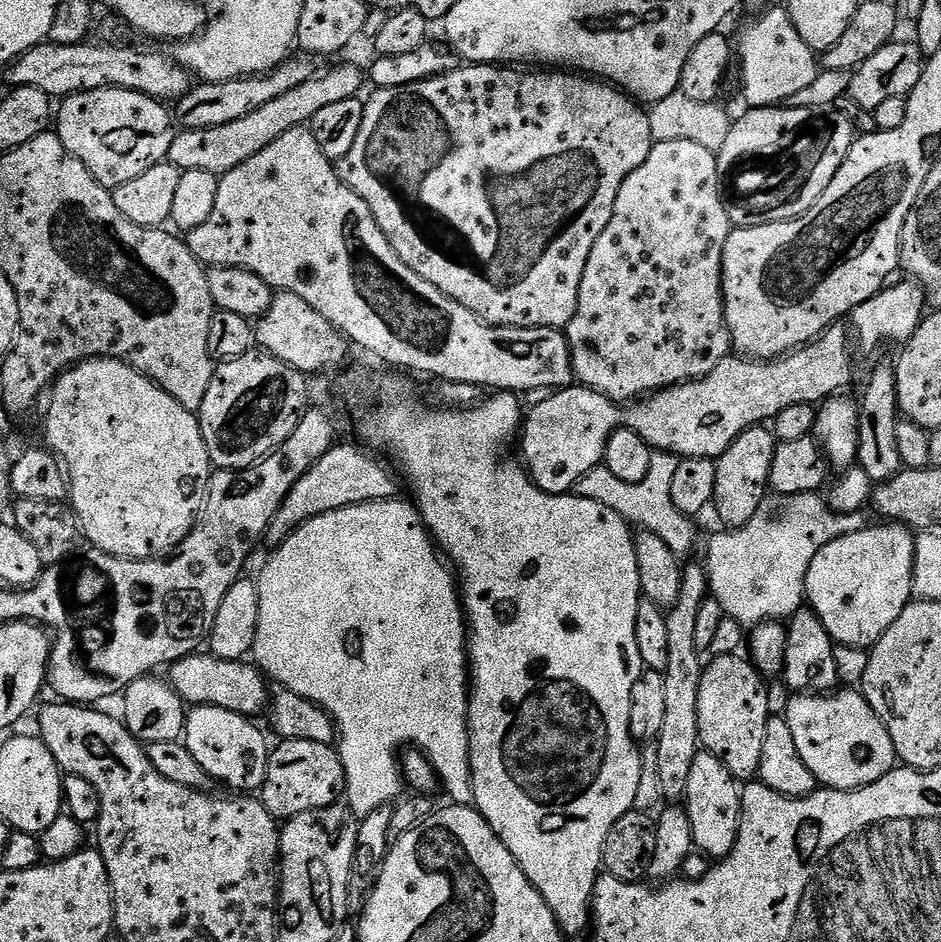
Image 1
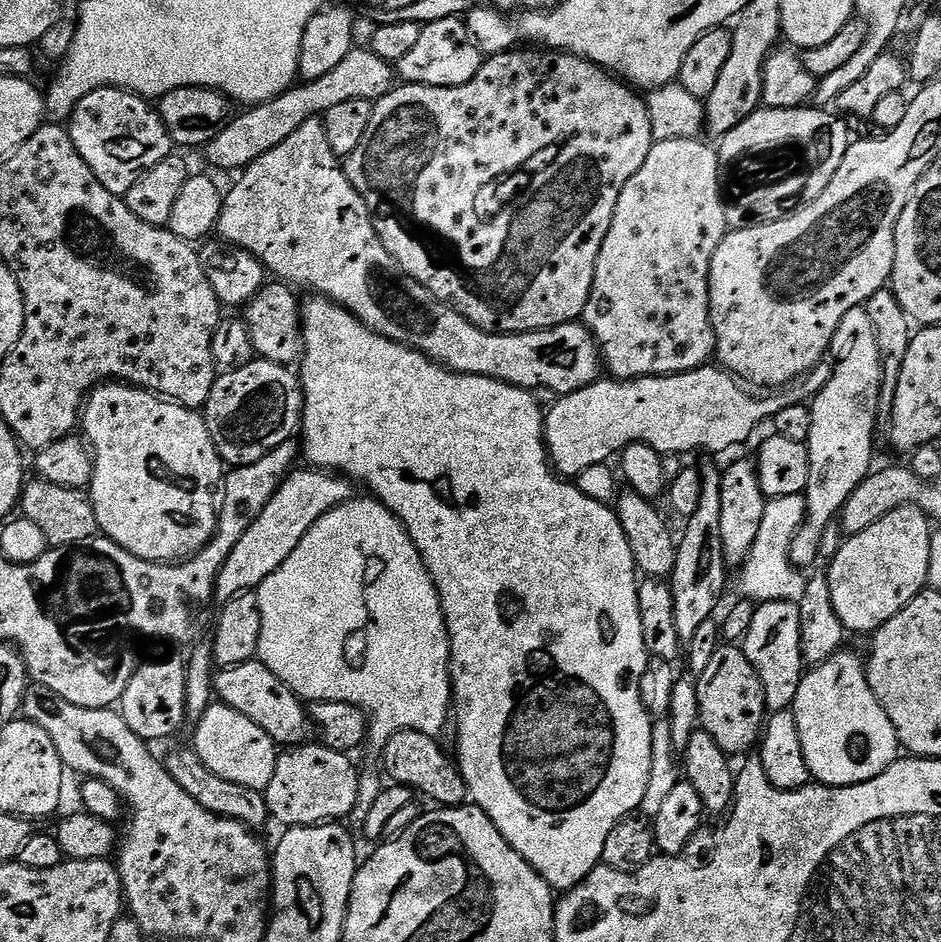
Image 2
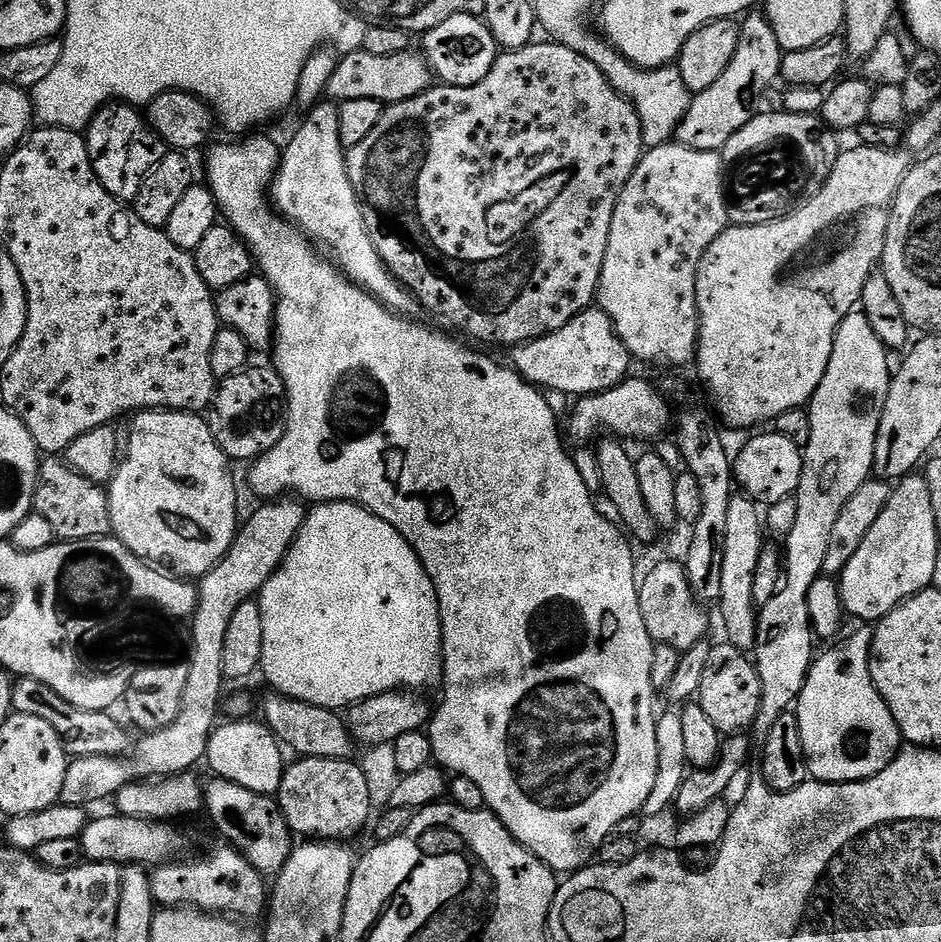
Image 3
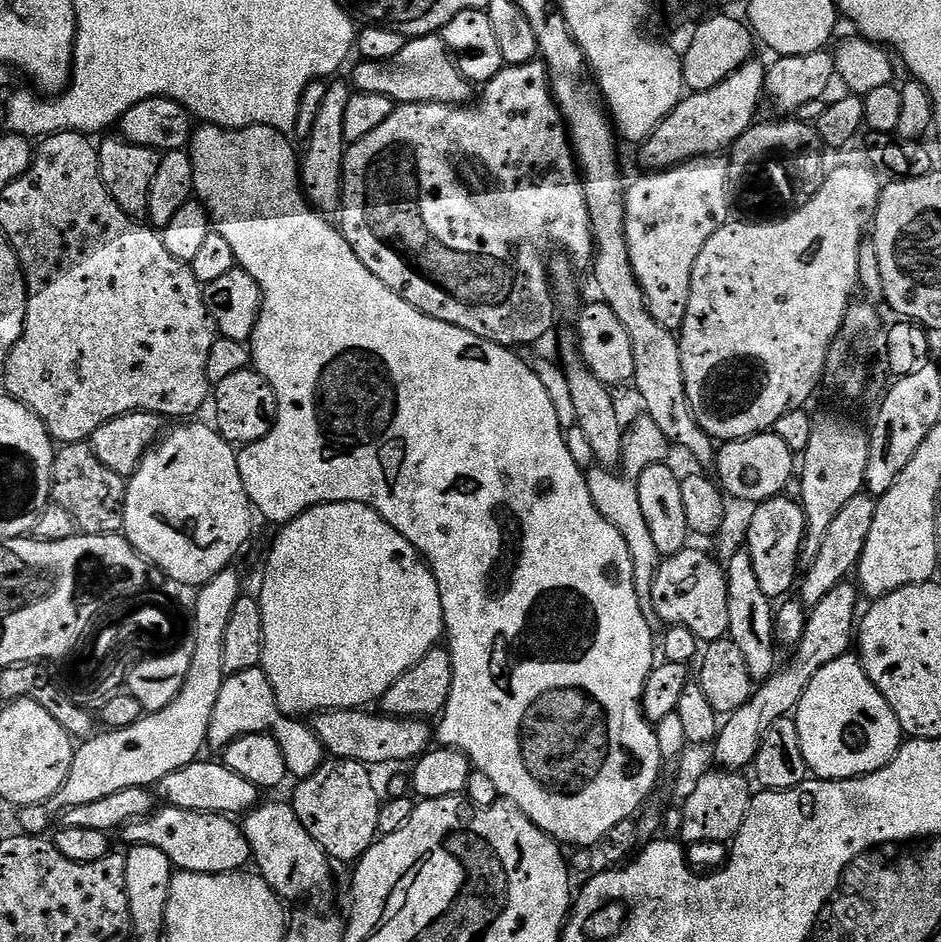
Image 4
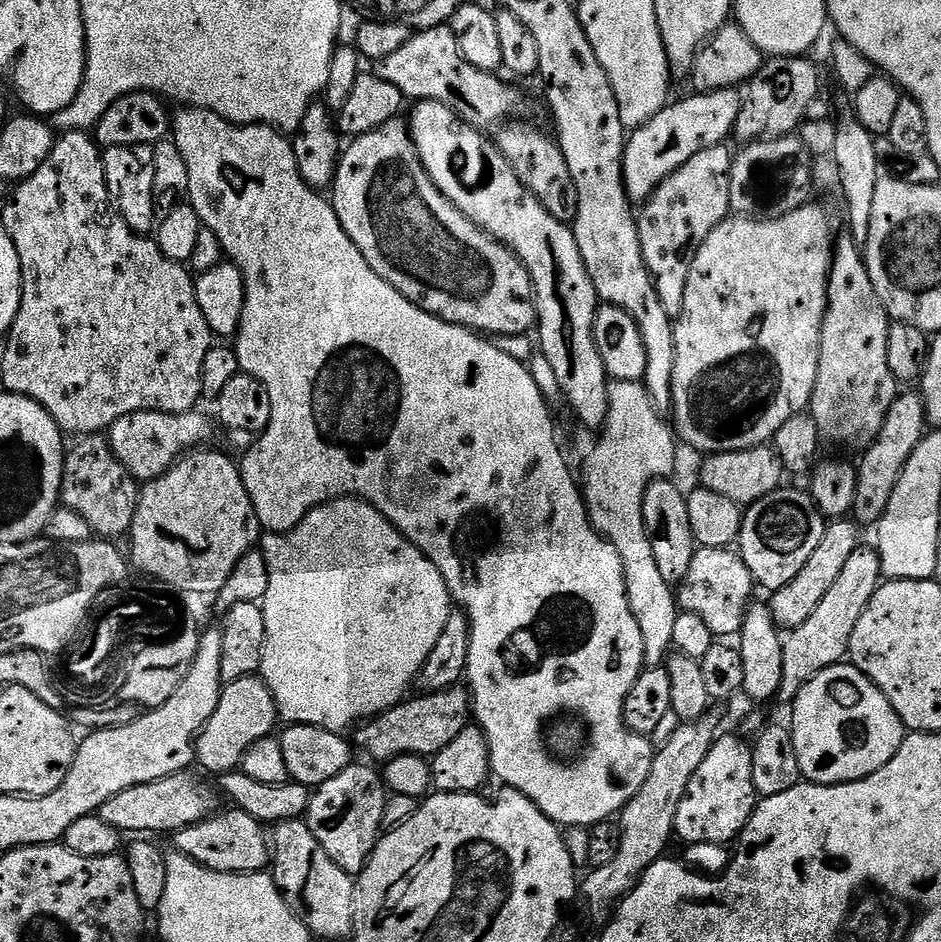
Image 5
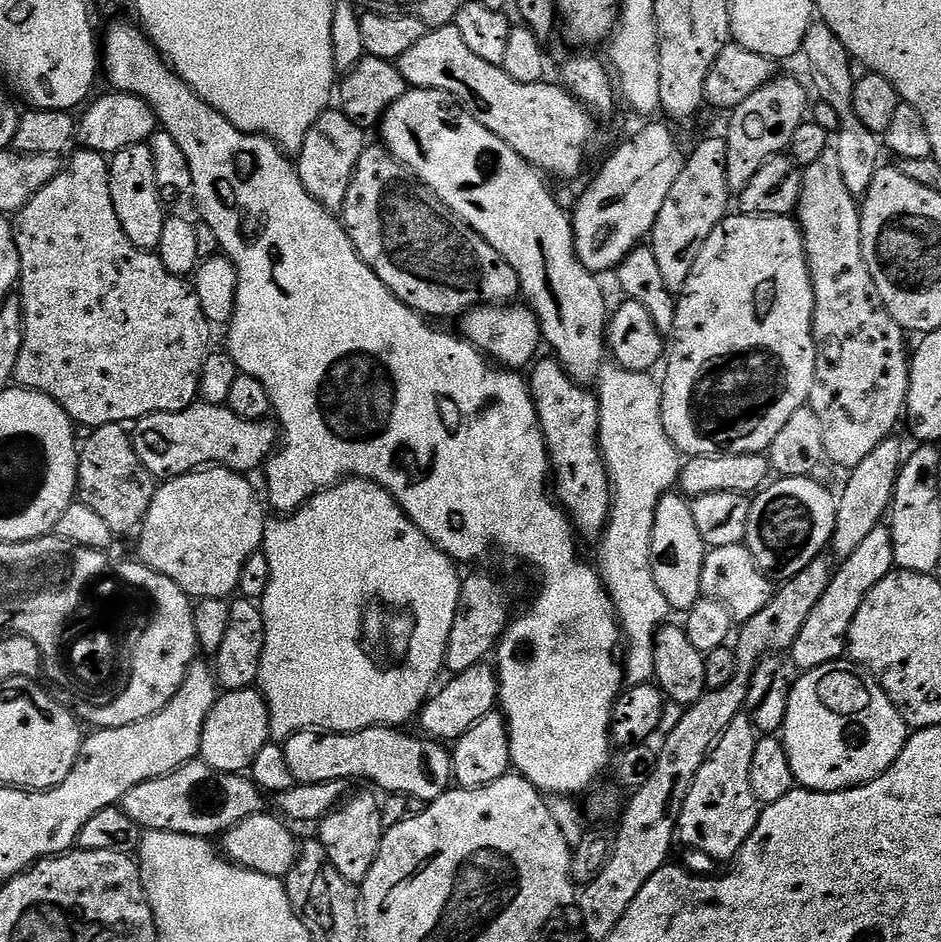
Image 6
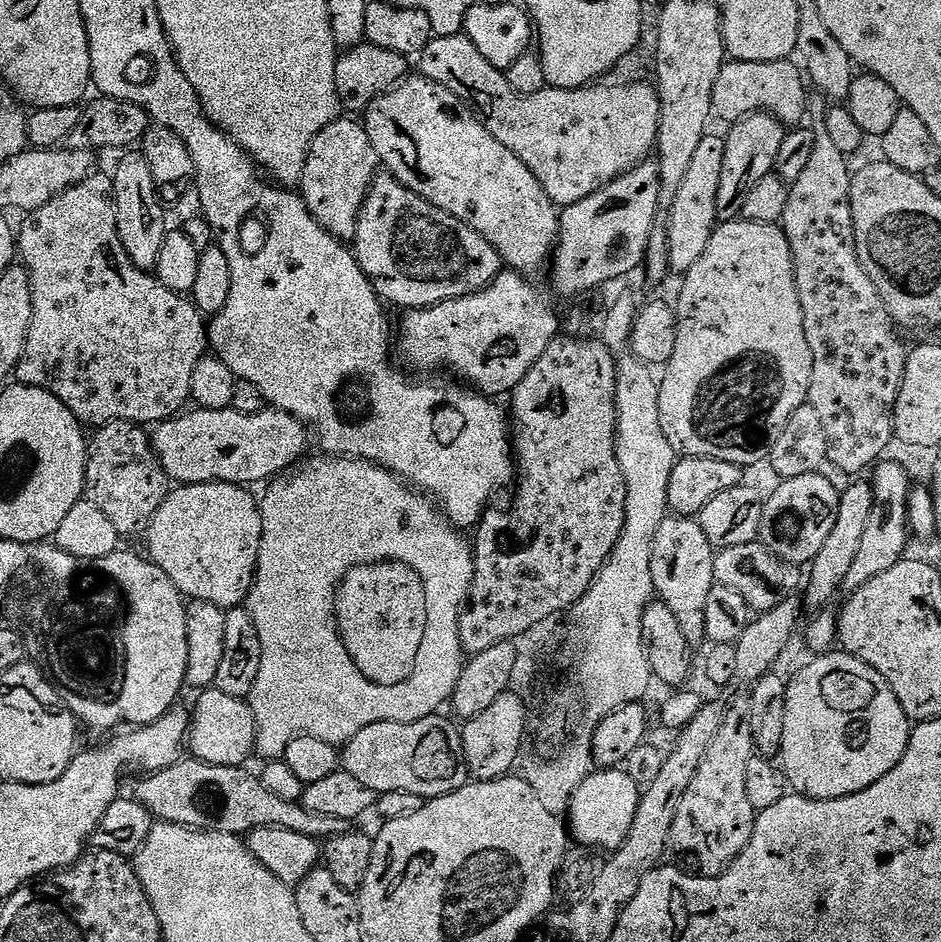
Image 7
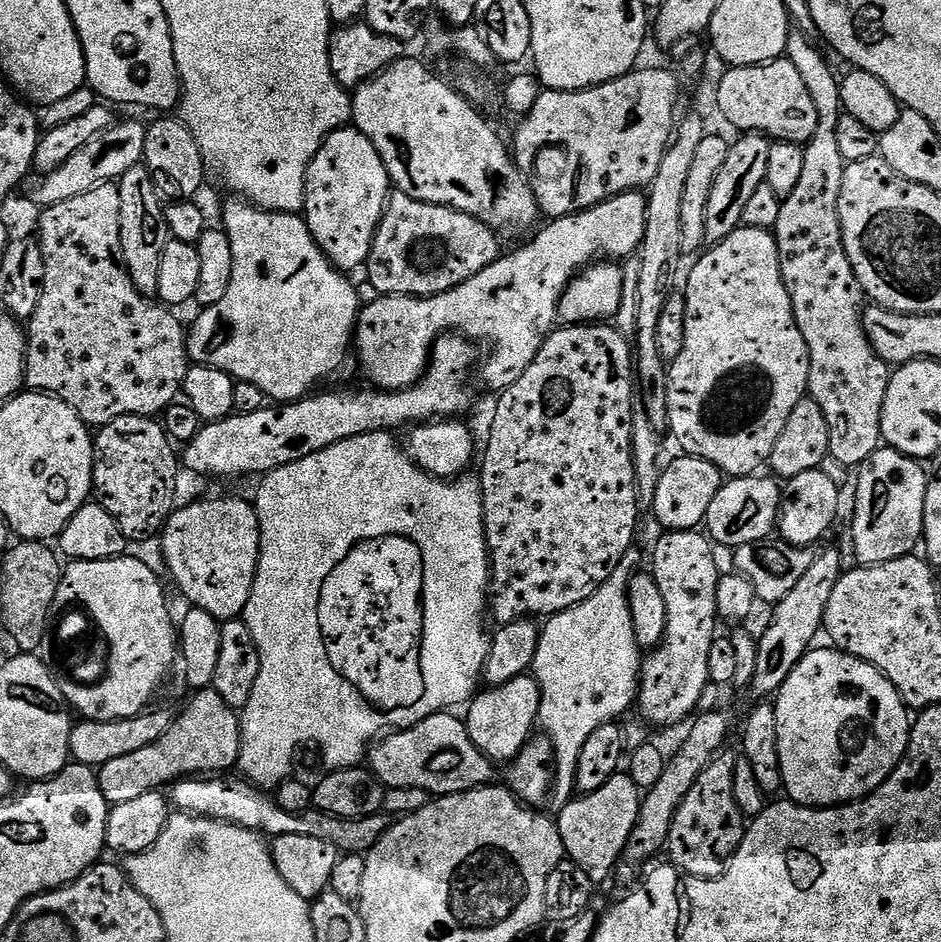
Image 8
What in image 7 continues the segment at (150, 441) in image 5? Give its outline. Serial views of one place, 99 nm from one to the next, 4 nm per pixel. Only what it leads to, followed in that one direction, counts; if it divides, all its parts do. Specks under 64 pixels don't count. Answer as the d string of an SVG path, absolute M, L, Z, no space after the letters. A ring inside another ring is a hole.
M268 406L258 414L242 414L231 407L191 411L155 425L150 436L162 470L169 481L180 486L211 483L263 485L299 465L308 448L308 440L310 444L310 432L304 423L279 408Z

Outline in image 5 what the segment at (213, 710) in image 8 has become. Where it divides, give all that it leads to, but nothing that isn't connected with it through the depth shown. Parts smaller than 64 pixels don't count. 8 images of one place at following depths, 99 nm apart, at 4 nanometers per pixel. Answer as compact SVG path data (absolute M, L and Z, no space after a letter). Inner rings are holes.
M247 676L225 685L221 689L217 709L197 737L197 763L216 776L235 771L243 763L249 746L269 735L270 727L277 722L276 703L263 677Z

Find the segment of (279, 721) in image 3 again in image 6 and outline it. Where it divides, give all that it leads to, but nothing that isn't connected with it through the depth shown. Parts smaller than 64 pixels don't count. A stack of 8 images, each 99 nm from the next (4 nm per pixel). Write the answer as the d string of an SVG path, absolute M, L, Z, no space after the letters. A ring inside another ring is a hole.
M481 662L470 666L470 670L457 672L444 689L437 691L420 709L419 731L425 737L439 742L455 742L466 730L470 730L486 714L490 714L498 704L496 670L491 663Z

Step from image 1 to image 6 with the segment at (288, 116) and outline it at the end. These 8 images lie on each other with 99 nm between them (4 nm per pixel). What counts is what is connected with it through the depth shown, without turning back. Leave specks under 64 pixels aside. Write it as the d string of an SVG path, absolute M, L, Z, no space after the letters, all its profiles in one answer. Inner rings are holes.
M455 23L444 24L440 28L431 29L419 40L411 50L406 50L398 61L402 78L406 78L409 86L414 88L437 88L450 94L472 117L486 130L498 134L502 142L506 142L526 163L549 177L561 176L568 182L571 176L576 176L584 168L584 159L588 156L588 143L596 132L597 121L593 113L589 112L579 100L572 97L572 93L559 83L551 84L523 84L514 82L510 74L504 72L499 64L491 64L478 58L470 46L466 46L466 38L462 38L462 30L458 30Z

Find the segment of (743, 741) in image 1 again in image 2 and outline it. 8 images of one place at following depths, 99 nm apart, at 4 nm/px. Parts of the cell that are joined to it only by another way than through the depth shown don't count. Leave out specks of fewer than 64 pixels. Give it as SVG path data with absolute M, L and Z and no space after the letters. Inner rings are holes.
M721 646L716 649L714 658L702 670L696 680L698 690L698 710L700 711L699 727L718 742L725 754L748 752L757 747L766 719L764 691L762 682L750 666L743 647Z

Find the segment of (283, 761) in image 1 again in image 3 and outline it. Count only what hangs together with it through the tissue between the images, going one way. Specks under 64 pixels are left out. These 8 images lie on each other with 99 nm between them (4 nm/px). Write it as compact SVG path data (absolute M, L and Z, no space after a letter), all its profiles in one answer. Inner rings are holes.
M305 756L295 762L297 764L289 763L284 769L284 777L278 793L278 803L289 829L297 837L300 835L300 838L311 838L312 840L344 842L347 841L347 836L362 831L367 826L368 819L370 819L370 824L374 816L370 791L369 787L366 786L366 777L364 777L363 771L355 759L335 760L334 758L310 758Z

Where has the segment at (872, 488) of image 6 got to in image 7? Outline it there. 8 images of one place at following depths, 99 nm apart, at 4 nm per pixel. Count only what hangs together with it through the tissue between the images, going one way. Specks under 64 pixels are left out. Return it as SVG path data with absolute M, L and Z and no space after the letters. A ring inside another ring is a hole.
M871 483L852 484L848 489L840 492L840 505L838 506L838 518L834 522L834 530L822 542L822 550L812 559L806 572L806 587L802 592L802 604L809 613L815 614L827 609L828 604L843 589L846 582L846 574L850 574L850 565L858 554L862 537L866 530L866 522L870 519L870 510L874 510L874 494Z

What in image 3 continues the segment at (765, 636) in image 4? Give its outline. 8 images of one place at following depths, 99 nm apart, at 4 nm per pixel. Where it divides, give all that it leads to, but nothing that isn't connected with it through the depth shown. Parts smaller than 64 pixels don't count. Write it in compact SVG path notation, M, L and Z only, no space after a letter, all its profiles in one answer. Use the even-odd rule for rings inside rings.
M743 494L733 495L729 513L726 514L726 542L722 546L722 590L718 607L728 631L727 643L751 653L756 647L756 618L758 605L754 602L754 578L758 570L760 556L766 550L764 536L766 528L758 513L756 501Z

